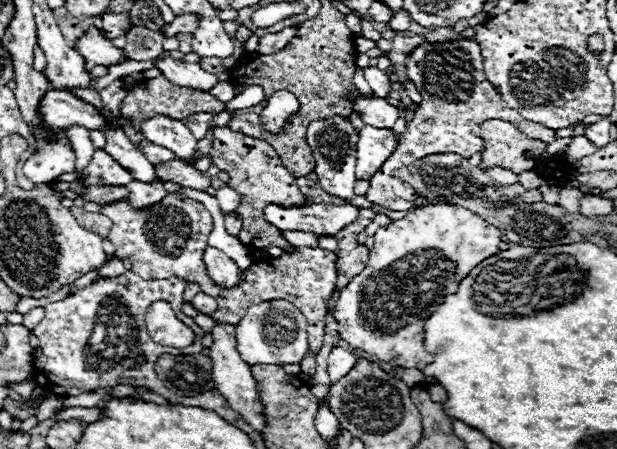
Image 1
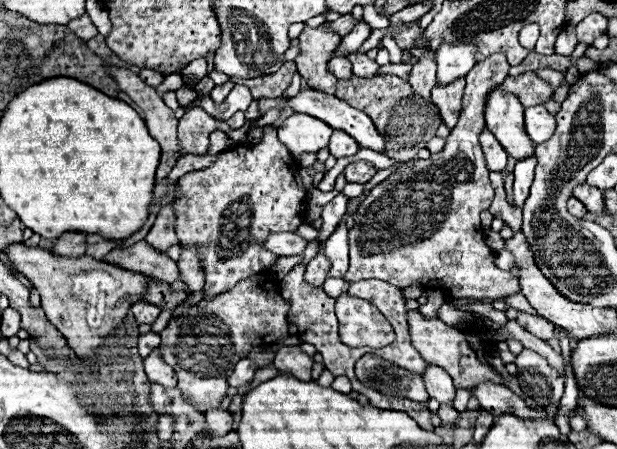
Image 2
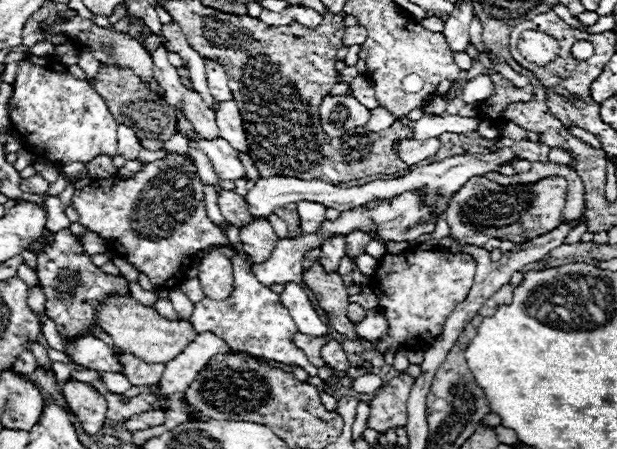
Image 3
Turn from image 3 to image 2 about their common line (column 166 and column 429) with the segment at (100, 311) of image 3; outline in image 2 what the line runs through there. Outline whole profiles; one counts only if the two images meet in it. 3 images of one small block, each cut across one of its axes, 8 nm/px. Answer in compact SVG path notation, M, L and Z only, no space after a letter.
M416 310L408 312L408 326L410 326L410 336L412 336L412 342L414 342L414 348L418 348L418 352L422 354L422 358L426 362L434 362L436 366L442 366L452 376L456 390L458 388L474 390L482 382L504 384L504 378L492 366L488 366L488 364L478 360L476 352L466 342L464 332L450 330L450 326L446 326L444 322L438 322L436 318L434 320L426 320Z

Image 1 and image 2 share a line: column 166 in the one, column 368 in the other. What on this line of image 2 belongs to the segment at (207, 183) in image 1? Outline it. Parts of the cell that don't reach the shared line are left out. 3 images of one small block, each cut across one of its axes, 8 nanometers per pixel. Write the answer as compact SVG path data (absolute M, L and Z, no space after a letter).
M366 160L352 162L352 164L348 164L348 166L344 168L346 180L348 180L348 182L358 182L358 184L364 184L364 182L368 182L370 178L374 178L376 172L378 172L378 170L376 170L370 162L366 162Z

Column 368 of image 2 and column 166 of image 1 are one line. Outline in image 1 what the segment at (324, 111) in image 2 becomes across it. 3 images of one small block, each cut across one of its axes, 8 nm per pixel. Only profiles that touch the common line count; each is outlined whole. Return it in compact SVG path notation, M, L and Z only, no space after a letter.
M156 116L144 122L144 136L162 148L168 148L182 160L190 160L196 154L198 140L192 136L190 128L182 120L170 120L166 116Z

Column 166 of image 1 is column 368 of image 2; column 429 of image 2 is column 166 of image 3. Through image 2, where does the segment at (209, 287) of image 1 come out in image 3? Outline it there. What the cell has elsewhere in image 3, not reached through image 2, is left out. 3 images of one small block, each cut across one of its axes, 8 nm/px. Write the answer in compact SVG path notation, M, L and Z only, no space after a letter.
M168 156L164 160L148 162L140 174L128 180L122 180L118 176L96 178L90 182L90 186L74 192L72 204L80 214L78 222L82 226L104 238L108 250L116 252L120 258L130 262L138 272L146 274L152 282L160 286L170 286L174 280L182 278L182 264L188 256L194 256L200 250L214 244L226 246L228 242L224 232L206 216L204 192L202 182L196 176L196 166L184 160L182 156Z

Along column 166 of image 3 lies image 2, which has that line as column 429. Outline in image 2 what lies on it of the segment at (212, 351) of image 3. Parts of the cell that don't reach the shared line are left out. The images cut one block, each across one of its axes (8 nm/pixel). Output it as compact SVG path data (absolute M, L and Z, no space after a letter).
M428 364L422 380L426 384L426 390L430 394L430 398L436 398L440 404L452 404L454 402L454 384L452 378L448 376L446 370L442 370L436 364Z

